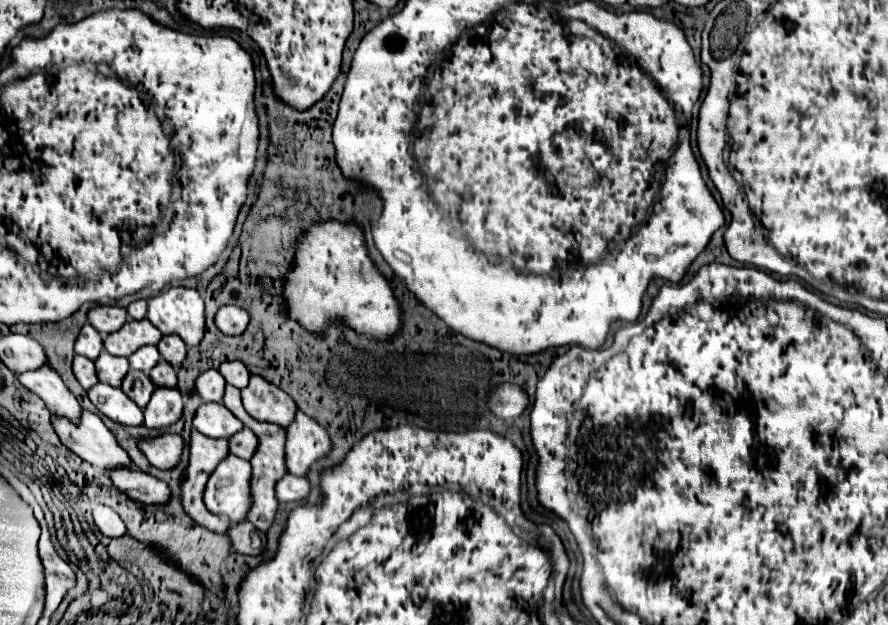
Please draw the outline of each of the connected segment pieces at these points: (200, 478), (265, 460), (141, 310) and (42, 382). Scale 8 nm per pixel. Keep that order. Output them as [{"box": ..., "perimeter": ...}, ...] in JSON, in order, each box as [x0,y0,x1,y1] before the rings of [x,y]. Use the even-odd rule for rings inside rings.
[{"box":[181,430,231,534],"perimeter":[[[193,430],[191,432],[191,458],[189,458],[189,468],[185,470],[183,474],[183,480],[181,480],[181,490],[183,490],[183,506],[187,510],[187,514],[197,522],[201,524],[203,528],[207,530],[213,530],[213,532],[219,532],[219,534],[227,534],[227,530],[231,528],[229,520],[225,520],[223,516],[217,516],[213,512],[209,512],[205,508],[205,502],[203,502],[203,492],[205,492],[205,484],[213,472],[213,468],[217,468],[217,464],[221,460],[225,460],[225,456],[229,456],[229,442],[225,438],[207,438],[203,436],[201,432]]]},{"box":[223,386,287,532],"perimeter":[[[227,386],[225,390],[225,398],[223,398],[225,406],[249,428],[255,432],[255,436],[259,438],[259,448],[255,452],[255,456],[251,458],[251,466],[253,466],[253,480],[251,480],[251,490],[253,490],[253,508],[249,512],[249,522],[261,530],[261,532],[267,532],[275,520],[275,514],[277,514],[277,506],[279,506],[279,500],[275,496],[275,484],[277,480],[281,480],[281,476],[287,474],[287,468],[285,468],[285,428],[277,426],[277,424],[269,424],[269,422],[259,422],[259,420],[253,420],[243,404],[241,404],[241,390],[239,388],[233,388],[233,386]]]},{"box":[127,300,147,320],"perimeter":[[[137,300],[133,304],[129,304],[127,314],[131,320],[143,320],[147,316],[147,302],[145,300]]]},{"box":[17,366,83,424],"perimeter":[[[43,366],[35,372],[23,372],[17,376],[19,382],[37,394],[49,412],[59,418],[67,418],[71,424],[79,424],[83,408],[77,404],[77,398],[65,388],[63,380],[53,372],[51,366]]]}]

